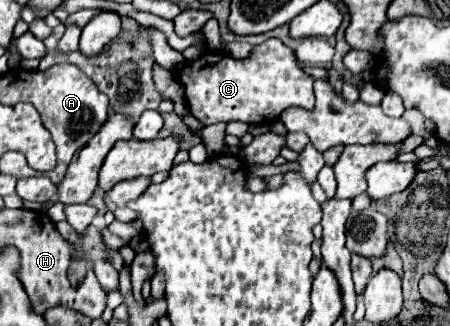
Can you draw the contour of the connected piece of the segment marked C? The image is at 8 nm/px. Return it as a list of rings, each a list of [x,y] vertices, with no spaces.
[[[268,39],[252,47],[244,59],[228,57],[220,51],[205,52],[202,58],[186,61],[180,83],[190,99],[190,113],[204,125],[218,121],[244,121],[248,125],[276,121],[288,107],[314,109],[314,77],[298,65],[296,53],[280,39]]]

